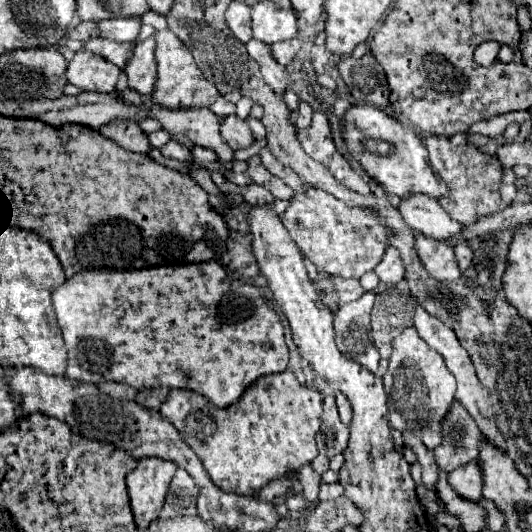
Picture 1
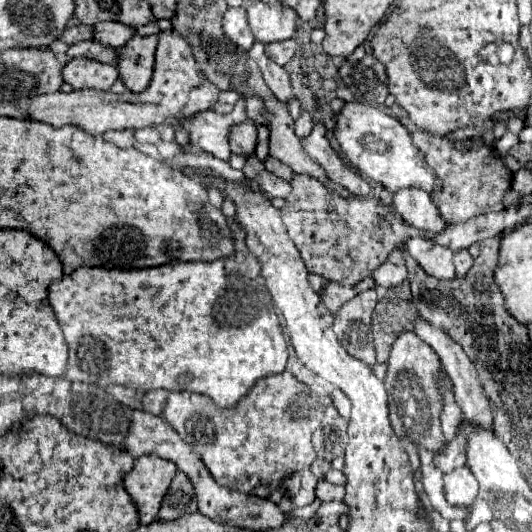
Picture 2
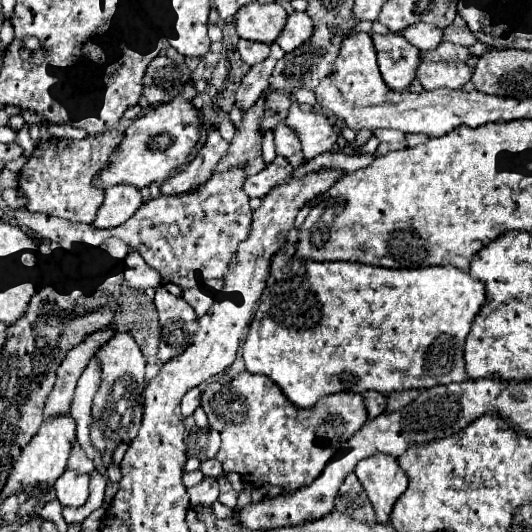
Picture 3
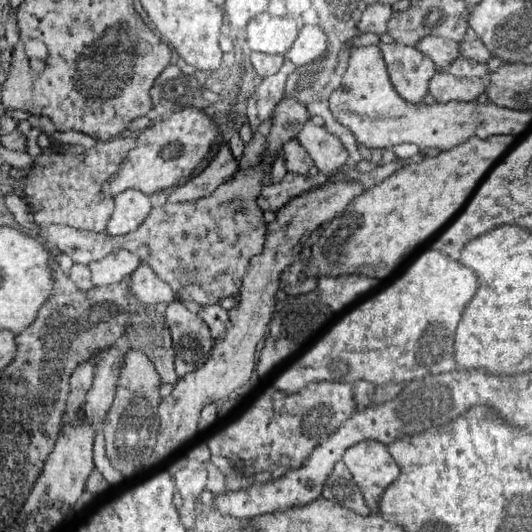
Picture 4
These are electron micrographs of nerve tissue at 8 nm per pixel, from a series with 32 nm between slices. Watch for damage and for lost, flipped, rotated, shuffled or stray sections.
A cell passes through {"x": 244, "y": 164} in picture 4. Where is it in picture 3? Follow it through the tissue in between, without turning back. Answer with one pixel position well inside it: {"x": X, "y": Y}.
{"x": 245, "y": 147}

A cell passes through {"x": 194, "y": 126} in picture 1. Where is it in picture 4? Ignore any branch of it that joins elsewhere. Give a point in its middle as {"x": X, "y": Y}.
{"x": 326, "y": 153}

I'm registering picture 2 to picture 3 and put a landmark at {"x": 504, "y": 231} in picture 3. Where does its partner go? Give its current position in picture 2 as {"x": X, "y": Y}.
{"x": 27, "y": 231}

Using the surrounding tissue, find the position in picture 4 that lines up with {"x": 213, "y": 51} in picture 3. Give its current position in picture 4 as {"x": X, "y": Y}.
{"x": 224, "y": 64}

